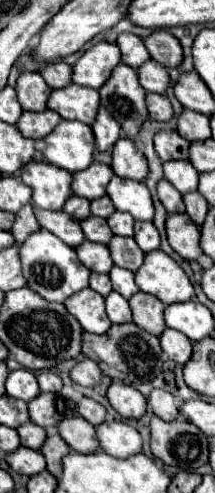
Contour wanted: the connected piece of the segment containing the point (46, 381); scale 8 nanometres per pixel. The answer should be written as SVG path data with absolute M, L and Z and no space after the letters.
M45 371L45 373L39 373L39 387L41 387L41 391L61 391L61 387L63 387L63 381L61 381L61 377L57 375L57 373L53 373L53 371Z

